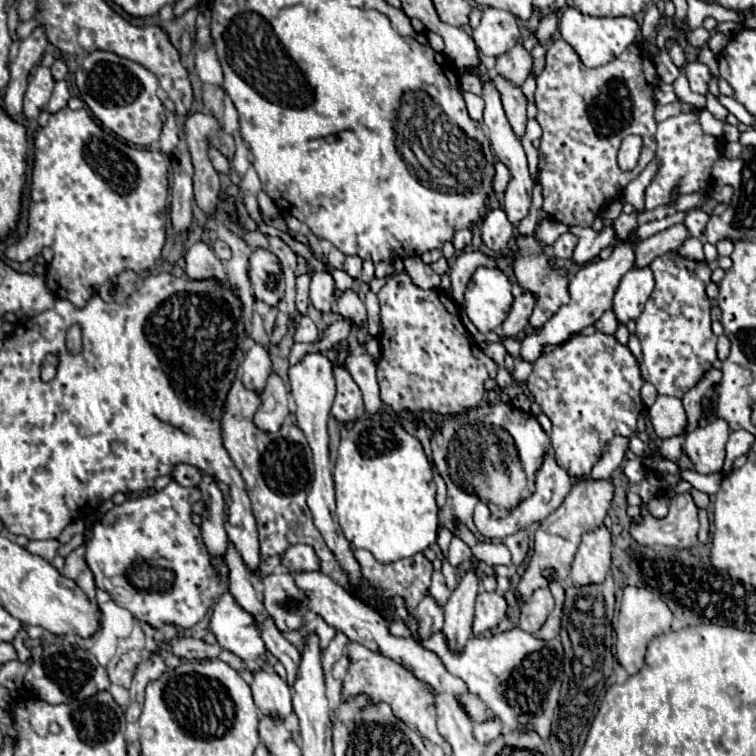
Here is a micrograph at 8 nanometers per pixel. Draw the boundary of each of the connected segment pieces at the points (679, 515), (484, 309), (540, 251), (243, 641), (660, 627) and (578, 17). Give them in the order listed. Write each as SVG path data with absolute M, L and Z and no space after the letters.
M679 493L671 499L669 515L665 519L655 519L651 515L635 519L631 523L631 537L639 545L665 545L685 549L697 541L699 519L697 507L689 493Z
M479 267L467 283L463 309L481 333L495 331L513 303L511 283L497 267Z
M515 235L513 241L515 247L515 257L513 257L513 273L517 277L519 287L525 293L533 293L537 297L533 315L529 317L529 325L539 331L557 311L561 305L569 301L569 273L563 267L555 267L551 263L551 257L547 255L547 247L543 241L539 241L535 235Z
M223 593L217 599L209 619L209 631L217 637L217 643L223 649L241 659L257 659L267 651L255 629L255 619L247 617L247 613L235 605L231 593Z
M625 587L623 593L623 601L621 601L621 609L619 609L619 625L617 625L617 661L621 663L621 667L629 673L635 675L643 669L645 665L645 651L647 645L653 637L665 633L671 627L671 611L667 609L667 605L663 601L659 601L659 597L647 589L639 589L639 587Z
M567 7L559 19L559 33L579 53L587 67L599 67L613 61L637 39L639 23L633 17L589 17L573 7Z

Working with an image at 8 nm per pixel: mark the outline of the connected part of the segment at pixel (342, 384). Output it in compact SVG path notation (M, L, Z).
M335 365L335 379L337 379L337 397L333 401L331 415L339 423L353 423L363 419L365 409L363 409L361 391L343 365Z

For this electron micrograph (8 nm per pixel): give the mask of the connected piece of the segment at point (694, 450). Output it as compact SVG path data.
M721 417L711 419L705 427L697 427L685 439L685 451L691 457L697 473L717 473L725 461L725 443L729 423Z

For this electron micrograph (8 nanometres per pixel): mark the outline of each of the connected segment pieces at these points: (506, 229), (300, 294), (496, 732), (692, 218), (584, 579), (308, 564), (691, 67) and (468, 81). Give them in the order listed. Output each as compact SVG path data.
M491 209L481 223L481 239L485 245L489 245L491 251L503 253L511 239L513 239L515 227L509 223L503 209Z
M304 274L296 279L296 307L303 315L306 315L311 303L309 297L310 279L309 274Z
M493 717L493 719L487 721L487 723L475 723L475 725L473 725L473 735L475 735L475 739L477 739L479 743L483 743L483 745L491 743L493 739L497 739L497 737L501 735L501 723L499 723L499 719Z
M693 208L687 212L684 223L689 234L693 237L699 238L702 235L705 223L708 223L709 219L710 216L708 214L699 208Z
M601 525L583 533L571 565L571 583L589 585L605 581L611 567L611 531Z
M293 545L285 551L283 555L283 565L287 565L287 569L291 573L297 573L299 569L303 571L319 571L319 557L315 555L313 547L309 545Z
M693 61L693 63L687 63L685 65L685 75L691 83L691 91L695 93L701 93L701 95L707 95L709 93L709 81L711 81L711 71L707 65L699 63L699 61Z
M464 75L460 77L459 84L462 91L468 91L476 95L481 95L482 83L479 83L477 75Z

